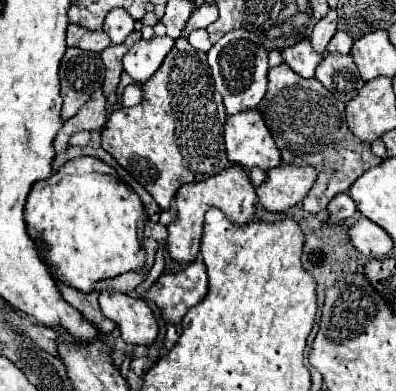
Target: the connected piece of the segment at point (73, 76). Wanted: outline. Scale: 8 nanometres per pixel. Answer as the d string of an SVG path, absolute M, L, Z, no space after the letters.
M67 48L61 66L61 96L63 96L63 120L69 120L79 108L101 88L105 78L105 66L97 52L85 52L79 48Z

